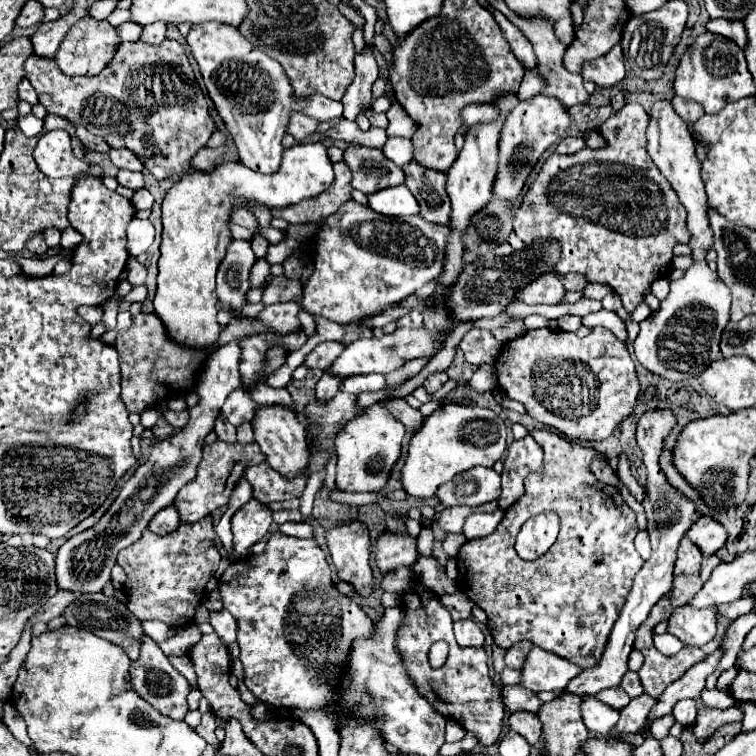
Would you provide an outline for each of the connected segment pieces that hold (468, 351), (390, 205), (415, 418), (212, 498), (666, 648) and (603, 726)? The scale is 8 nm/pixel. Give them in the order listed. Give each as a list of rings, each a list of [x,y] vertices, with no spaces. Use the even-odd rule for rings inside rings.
[[[472,329],[460,341],[460,349],[464,351],[464,359],[474,365],[494,363],[502,345],[494,339],[494,335],[486,329]]]
[[[404,185],[368,195],[368,207],[378,211],[380,215],[389,217],[411,216],[420,213],[418,202]]]
[[[392,399],[392,401],[386,403],[386,407],[388,407],[388,411],[390,411],[400,423],[404,423],[404,427],[406,427],[408,433],[414,433],[416,427],[420,427],[420,423],[422,423],[420,411],[418,411],[418,409],[412,409],[404,399]]]
[[[216,439],[214,443],[206,443],[204,449],[202,449],[202,461],[198,465],[196,477],[178,491],[178,495],[172,503],[180,513],[180,521],[182,523],[196,523],[204,515],[210,515],[214,509],[218,509],[222,505],[228,505],[230,493],[236,487],[238,479],[242,477],[244,469],[248,469],[252,465],[258,465],[258,463],[264,463],[264,461],[266,461],[266,457],[254,441],[248,443],[248,445],[242,445],[238,441],[236,443],[226,443],[226,441],[220,441],[220,439]]]
[[[664,633],[664,635],[654,635],[654,645],[656,645],[656,649],[660,651],[660,653],[664,653],[664,655],[676,655],[684,645],[674,637],[674,635],[670,635],[670,633]]]
[[[582,695],[582,719],[584,725],[588,729],[592,729],[596,735],[606,737],[608,731],[616,725],[618,719],[618,711],[604,705],[600,699],[596,699],[594,695]]]

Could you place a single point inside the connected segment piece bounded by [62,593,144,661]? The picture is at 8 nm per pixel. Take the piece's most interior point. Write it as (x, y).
(108, 618)

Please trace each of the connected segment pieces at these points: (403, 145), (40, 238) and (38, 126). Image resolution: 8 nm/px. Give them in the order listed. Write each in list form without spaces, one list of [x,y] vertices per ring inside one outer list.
[[[390,137],[386,139],[382,153],[396,165],[404,167],[412,161],[412,141],[404,139],[404,137]]]
[[[42,233],[32,235],[32,237],[28,239],[26,247],[28,247],[28,251],[30,251],[32,255],[36,255],[36,257],[40,257],[40,255],[44,255],[44,253],[48,251],[48,245],[46,245],[46,241],[44,241],[44,235],[42,235]]]
[[[26,115],[26,117],[20,117],[18,119],[18,127],[22,129],[22,133],[26,137],[36,137],[42,133],[42,127],[44,127],[44,121],[34,117],[34,115]]]

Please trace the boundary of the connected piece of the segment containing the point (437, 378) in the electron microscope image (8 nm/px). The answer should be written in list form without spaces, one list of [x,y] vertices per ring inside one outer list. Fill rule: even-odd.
[[[434,373],[434,375],[430,375],[430,377],[424,381],[424,389],[432,395],[432,393],[436,393],[446,381],[448,381],[448,373]]]

